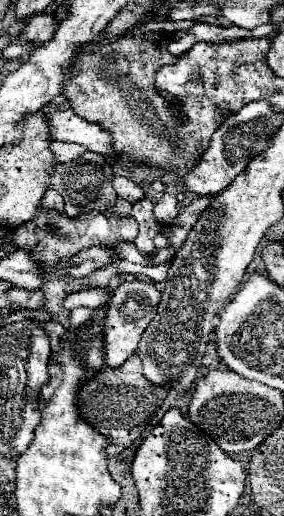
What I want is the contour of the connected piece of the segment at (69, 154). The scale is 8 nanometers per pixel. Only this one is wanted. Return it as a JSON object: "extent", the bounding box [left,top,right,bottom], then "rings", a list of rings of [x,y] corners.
{"extent":[52,142,86,162],"rings":[[[54,142],[52,152],[58,162],[72,162],[78,156],[82,156],[86,152],[86,148],[80,144],[70,144],[70,142]]]}

